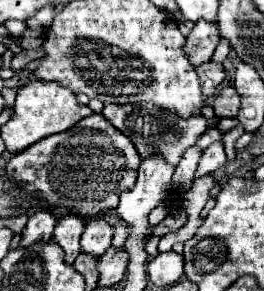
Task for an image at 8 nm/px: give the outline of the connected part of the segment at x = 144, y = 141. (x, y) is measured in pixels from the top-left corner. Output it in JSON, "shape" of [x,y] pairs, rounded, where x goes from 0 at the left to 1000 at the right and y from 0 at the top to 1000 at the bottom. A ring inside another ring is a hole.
{"shape":[[[568,351],[402,357],[386,378],[386,399],[500,481],[530,536],[583,536],[583,522],[598,522],[644,570],[674,570],[697,522],[720,502],[735,502],[750,474],[788,447],[788,419],[765,385],[742,385],[735,399],[720,399],[720,412],[697,412],[689,426],[674,426],[659,419],[659,399],[644,399],[644,385],[614,385],[614,371],[583,371],[583,357]]]}

